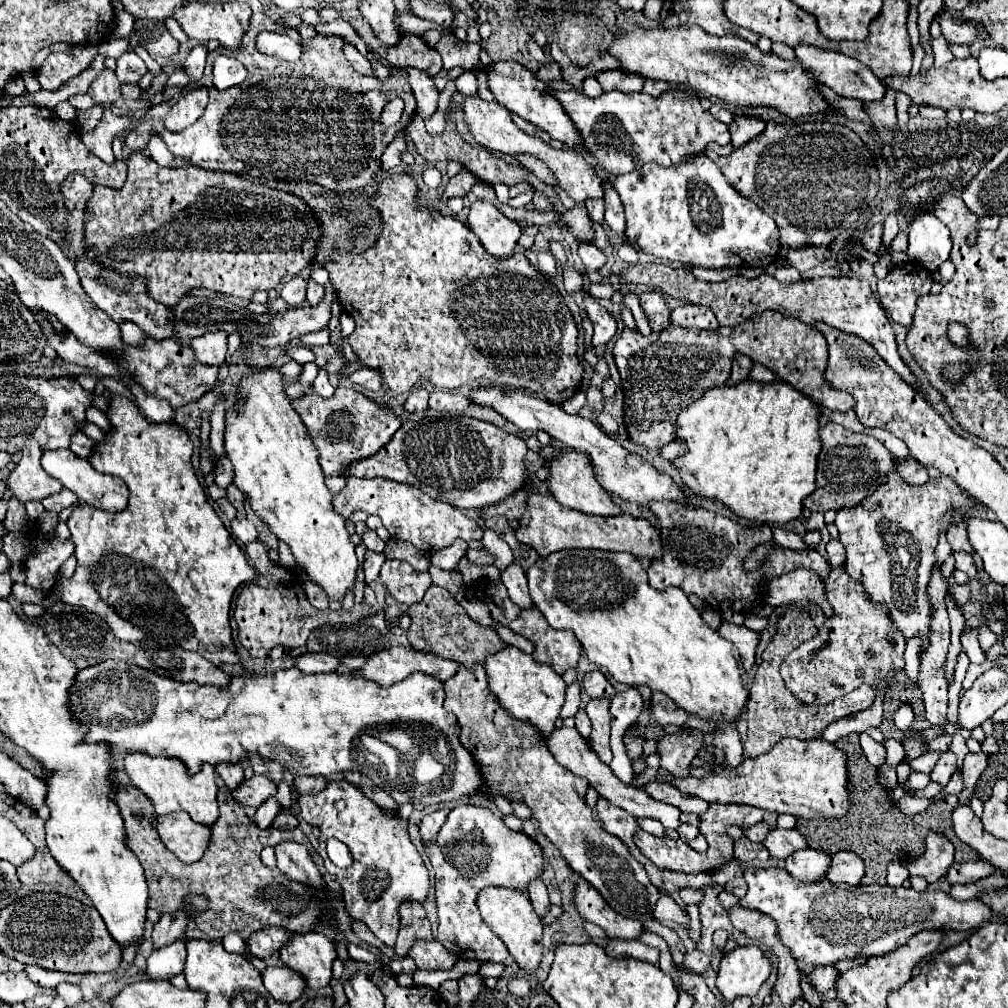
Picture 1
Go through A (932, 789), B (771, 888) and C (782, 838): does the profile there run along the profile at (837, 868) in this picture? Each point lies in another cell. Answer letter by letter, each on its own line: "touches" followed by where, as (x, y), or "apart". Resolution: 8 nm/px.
A: apart
B: touches (841, 883)
C: apart

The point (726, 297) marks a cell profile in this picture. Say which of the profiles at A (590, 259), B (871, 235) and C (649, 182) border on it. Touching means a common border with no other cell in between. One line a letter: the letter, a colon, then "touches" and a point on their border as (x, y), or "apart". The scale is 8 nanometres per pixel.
A: apart
B: apart
C: touches (676, 265)

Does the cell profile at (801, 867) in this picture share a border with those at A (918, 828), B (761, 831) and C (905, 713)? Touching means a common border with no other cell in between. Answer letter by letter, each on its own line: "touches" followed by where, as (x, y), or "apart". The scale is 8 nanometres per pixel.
A: touches (821, 849)
B: apart
C: apart

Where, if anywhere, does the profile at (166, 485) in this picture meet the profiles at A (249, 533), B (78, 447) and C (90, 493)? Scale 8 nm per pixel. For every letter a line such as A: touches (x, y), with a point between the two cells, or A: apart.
A: touches (233, 536)
B: touches (93, 451)
C: touches (110, 475)

